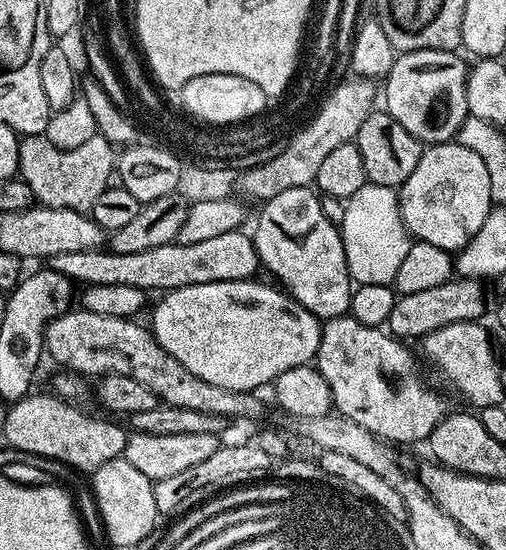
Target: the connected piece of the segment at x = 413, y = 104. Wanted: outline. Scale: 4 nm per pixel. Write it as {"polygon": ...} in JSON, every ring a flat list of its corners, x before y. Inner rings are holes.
{"polygon":[[424,49,394,56,391,71,383,78,384,112,399,119,399,123,403,123,403,127,407,127,407,131,411,131,411,135,415,135,415,139,426,146,442,145,445,141,454,140,461,124,471,116,465,94,465,78,469,75,470,66,465,65,464,59,460,52,452,49]]}

